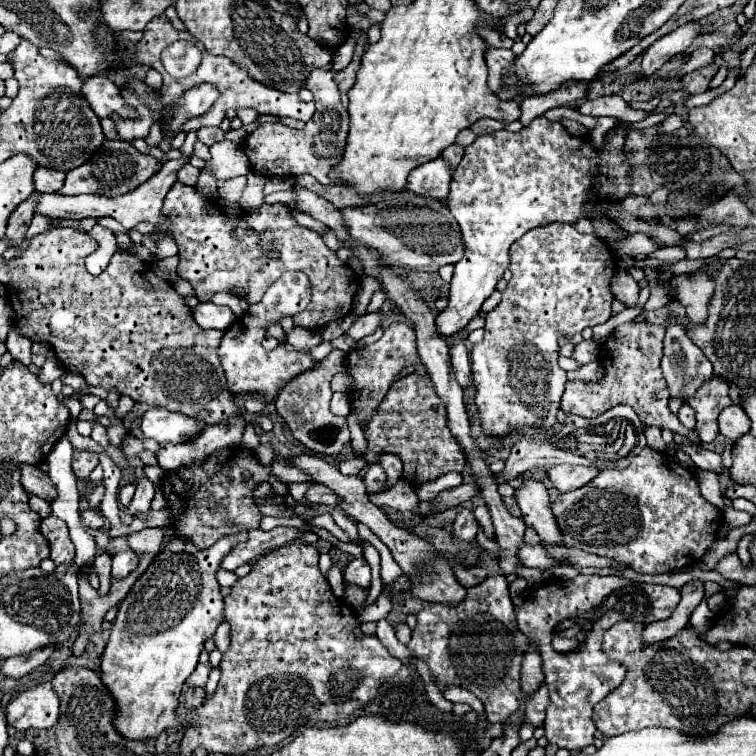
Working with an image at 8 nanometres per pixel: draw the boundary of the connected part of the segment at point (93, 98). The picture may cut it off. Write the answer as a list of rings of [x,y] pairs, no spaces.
[[[93,75],[85,79],[81,87],[81,95],[89,101],[91,109],[97,117],[109,117],[113,111],[121,117],[137,117],[135,109],[127,107],[119,95],[119,87],[111,83],[105,75]]]

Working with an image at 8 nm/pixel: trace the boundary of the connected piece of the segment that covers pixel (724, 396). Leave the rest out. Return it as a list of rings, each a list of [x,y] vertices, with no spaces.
[[[713,377],[687,401],[687,405],[693,405],[693,409],[697,413],[695,431],[699,433],[699,439],[703,443],[709,443],[719,433],[719,427],[717,427],[719,411],[723,407],[731,405],[729,385],[725,381],[721,381],[719,377]]]

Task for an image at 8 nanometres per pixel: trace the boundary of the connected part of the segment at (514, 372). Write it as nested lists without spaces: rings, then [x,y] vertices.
[[[553,223],[553,225],[543,225],[541,229],[533,229],[529,233],[525,233],[521,237],[521,241],[515,241],[513,243],[513,249],[511,249],[511,263],[509,263],[509,269],[513,273],[511,281],[507,283],[507,289],[503,291],[503,299],[501,303],[487,313],[485,317],[485,339],[473,347],[471,351],[471,361],[473,361],[473,383],[475,383],[475,389],[477,389],[477,395],[475,395],[475,405],[479,409],[479,415],[481,415],[481,421],[483,421],[483,429],[485,429],[485,435],[487,437],[505,437],[507,433],[511,433],[513,429],[523,429],[523,427],[551,427],[557,423],[557,409],[559,409],[559,401],[561,401],[561,395],[563,395],[563,389],[565,389],[565,381],[567,381],[567,373],[559,367],[557,363],[557,357],[559,357],[559,339],[561,337],[571,337],[575,333],[581,333],[585,327],[595,327],[599,323],[605,323],[609,317],[611,317],[611,303],[613,303],[613,295],[609,291],[609,283],[611,283],[611,277],[615,275],[617,271],[617,265],[611,265],[611,249],[607,249],[599,237],[595,235],[583,235],[579,233],[573,225],[569,223]]]

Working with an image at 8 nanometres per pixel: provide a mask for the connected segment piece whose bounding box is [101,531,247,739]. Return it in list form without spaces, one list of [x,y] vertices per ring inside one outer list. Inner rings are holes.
[[[247,531],[221,537],[209,549],[197,549],[187,537],[171,535],[121,601],[103,651],[101,679],[111,695],[117,697],[115,725],[125,737],[149,739],[177,725],[175,709],[181,687],[197,667],[205,641],[213,637],[217,625],[223,621],[223,597],[215,573],[223,557],[243,541],[247,541]],[[129,631],[159,633],[129,635]]]

